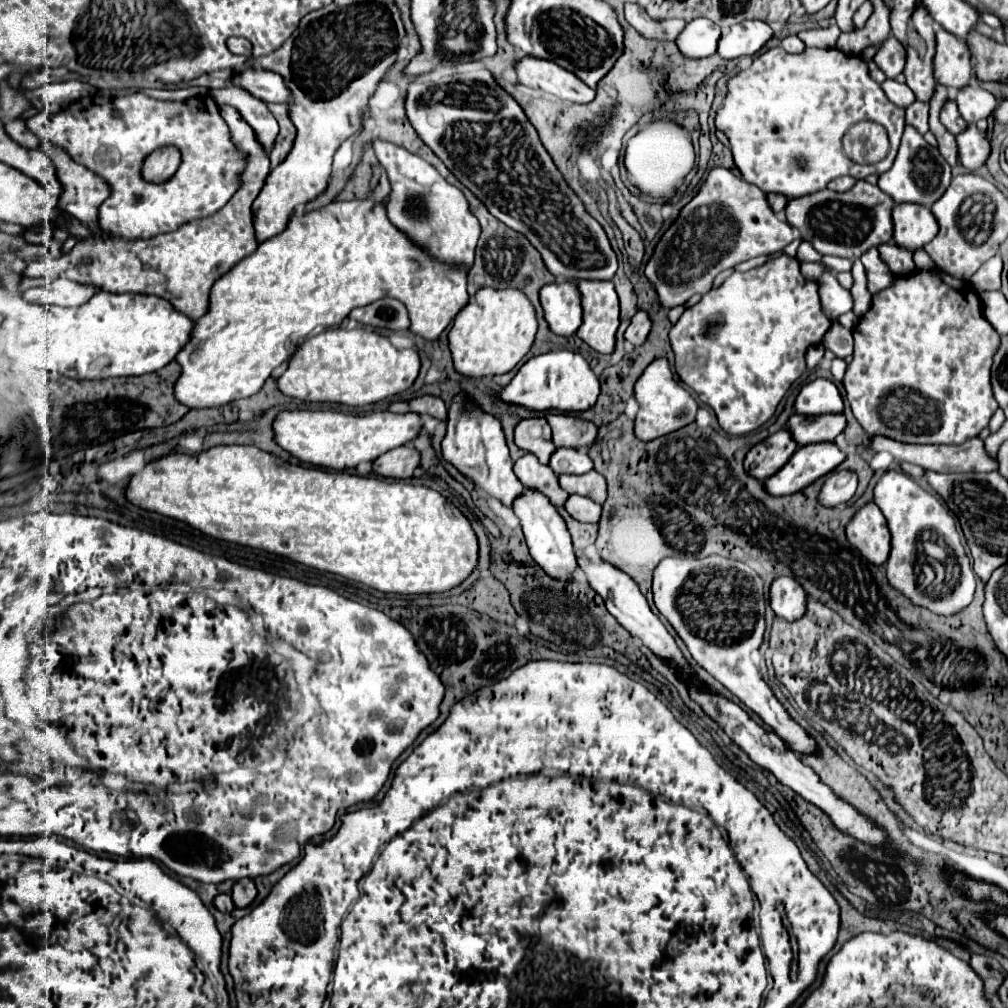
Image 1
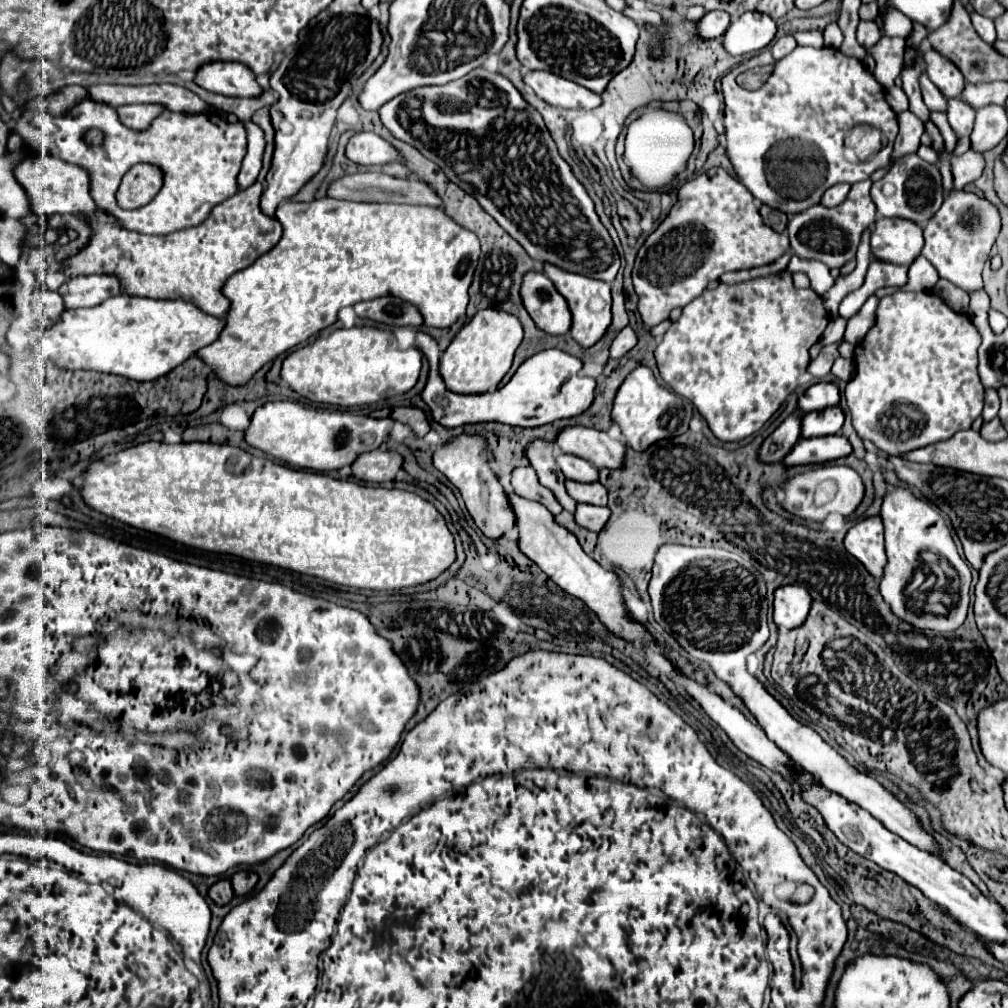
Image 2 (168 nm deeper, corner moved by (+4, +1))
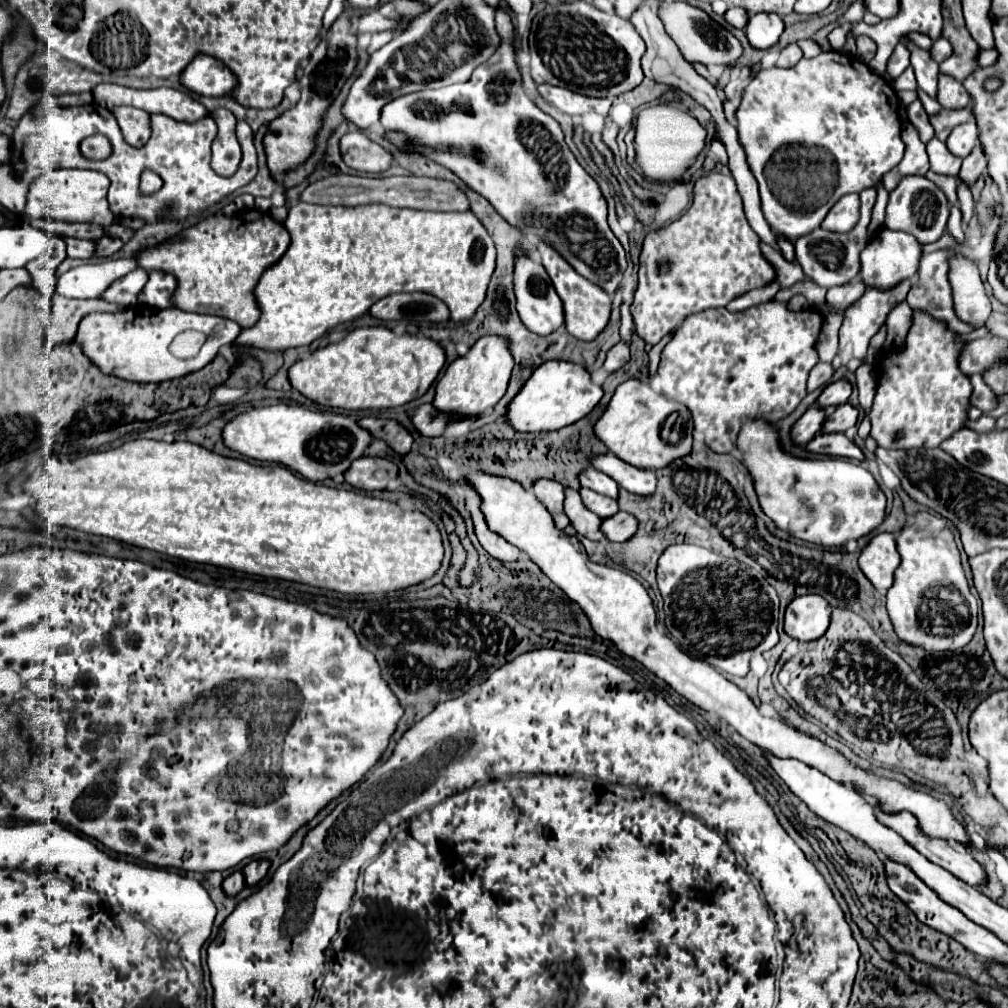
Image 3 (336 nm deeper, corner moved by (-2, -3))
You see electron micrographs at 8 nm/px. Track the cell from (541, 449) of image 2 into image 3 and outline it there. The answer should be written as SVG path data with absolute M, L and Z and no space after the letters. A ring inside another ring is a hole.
M564 487L564 511L580 535L592 541L606 541L600 531L600 517L582 505L578 491L572 487Z

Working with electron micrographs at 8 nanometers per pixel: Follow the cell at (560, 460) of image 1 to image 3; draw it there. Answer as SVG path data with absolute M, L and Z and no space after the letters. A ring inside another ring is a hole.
M586 467L578 475L578 481L580 481L580 487L588 487L588 489L592 489L596 493L606 495L606 497L614 497L616 499L616 495L618 495L618 483L612 477L596 471L594 467Z

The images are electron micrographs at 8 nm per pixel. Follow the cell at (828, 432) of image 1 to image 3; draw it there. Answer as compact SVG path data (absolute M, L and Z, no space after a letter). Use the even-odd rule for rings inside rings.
M844 403L844 405L838 405L828 415L820 433L844 433L844 431L852 429L856 425L856 421L858 421L858 411L850 403Z

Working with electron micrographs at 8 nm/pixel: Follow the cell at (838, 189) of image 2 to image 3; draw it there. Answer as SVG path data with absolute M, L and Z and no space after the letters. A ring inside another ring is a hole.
M846 195L842 197L832 209L830 213L826 215L824 219L824 227L830 229L830 231L850 231L850 227L854 227L854 223L858 221L858 215L860 215L860 199L858 195Z

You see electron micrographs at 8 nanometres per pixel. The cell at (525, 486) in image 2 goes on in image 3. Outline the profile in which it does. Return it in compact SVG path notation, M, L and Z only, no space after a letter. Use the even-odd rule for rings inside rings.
M538 479L538 481L534 481L532 491L544 503L544 507L550 511L550 515L554 517L554 523L560 529L564 529L570 523L564 509L562 509L562 491L564 491L564 487L558 481L552 481L552 479Z

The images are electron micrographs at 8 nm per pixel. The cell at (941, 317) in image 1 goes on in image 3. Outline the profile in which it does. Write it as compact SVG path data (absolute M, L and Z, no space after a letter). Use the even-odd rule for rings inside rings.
M912 311L912 325L906 341L898 349L884 349L878 361L878 387L872 409L868 413L872 431L870 437L884 449L934 449L944 439L960 431L968 421L968 409L972 407L972 383L966 373L958 367L958 355L962 355L966 343L958 333L950 331L946 321L932 317L926 311Z

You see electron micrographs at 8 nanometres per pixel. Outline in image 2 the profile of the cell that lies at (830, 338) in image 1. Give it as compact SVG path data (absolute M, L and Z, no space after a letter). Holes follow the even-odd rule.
M838 343L822 347L820 355L818 355L816 359L810 361L810 365L808 365L808 373L810 373L812 377L824 377L824 375L830 373L832 363L834 363L834 359L838 357L838 349L836 349L836 347L838 347Z

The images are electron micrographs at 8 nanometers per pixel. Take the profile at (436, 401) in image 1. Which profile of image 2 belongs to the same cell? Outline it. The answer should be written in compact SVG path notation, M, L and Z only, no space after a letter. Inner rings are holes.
M396 407L396 409L392 409L390 417L394 421L408 425L416 437L424 437L430 431L430 425L428 425L424 411L416 409L416 407Z

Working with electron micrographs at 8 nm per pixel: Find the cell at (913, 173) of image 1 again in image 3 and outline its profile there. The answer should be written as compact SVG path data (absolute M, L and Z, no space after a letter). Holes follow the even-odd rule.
M906 175L902 177L902 183L898 183L894 191L890 191L886 207L886 227L896 231L906 231L914 235L922 245L934 243L936 239L940 239L942 231L946 229L948 209L950 209L948 199L934 181L930 181L924 175Z

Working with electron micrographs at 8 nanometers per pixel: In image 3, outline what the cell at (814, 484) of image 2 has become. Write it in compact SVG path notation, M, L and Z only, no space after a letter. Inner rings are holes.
M766 421L744 425L736 447L742 451L742 461L754 477L764 513L794 537L824 547L840 547L850 537L868 535L884 521L886 497L859 462L830 455L814 459L792 457L780 449L778 431Z

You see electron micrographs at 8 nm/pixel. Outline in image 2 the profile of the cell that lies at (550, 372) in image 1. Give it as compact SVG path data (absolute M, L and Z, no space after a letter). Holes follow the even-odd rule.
M418 331L416 345L427 357L430 366L428 383L422 391L422 401L428 405L432 419L448 429L480 421L496 421L514 427L540 427L558 419L570 419L584 413L594 399L596 381L592 377L582 375L580 359L560 349L548 349L532 355L518 367L514 377L494 393L458 395L448 391L444 387L443 379L440 379L438 365L441 352L437 341L430 335Z

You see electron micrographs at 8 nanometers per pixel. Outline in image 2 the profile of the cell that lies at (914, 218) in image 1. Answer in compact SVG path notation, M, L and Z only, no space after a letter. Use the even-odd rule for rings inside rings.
M876 219L870 249L872 257L884 263L910 265L924 247L924 235L920 225L908 219Z

